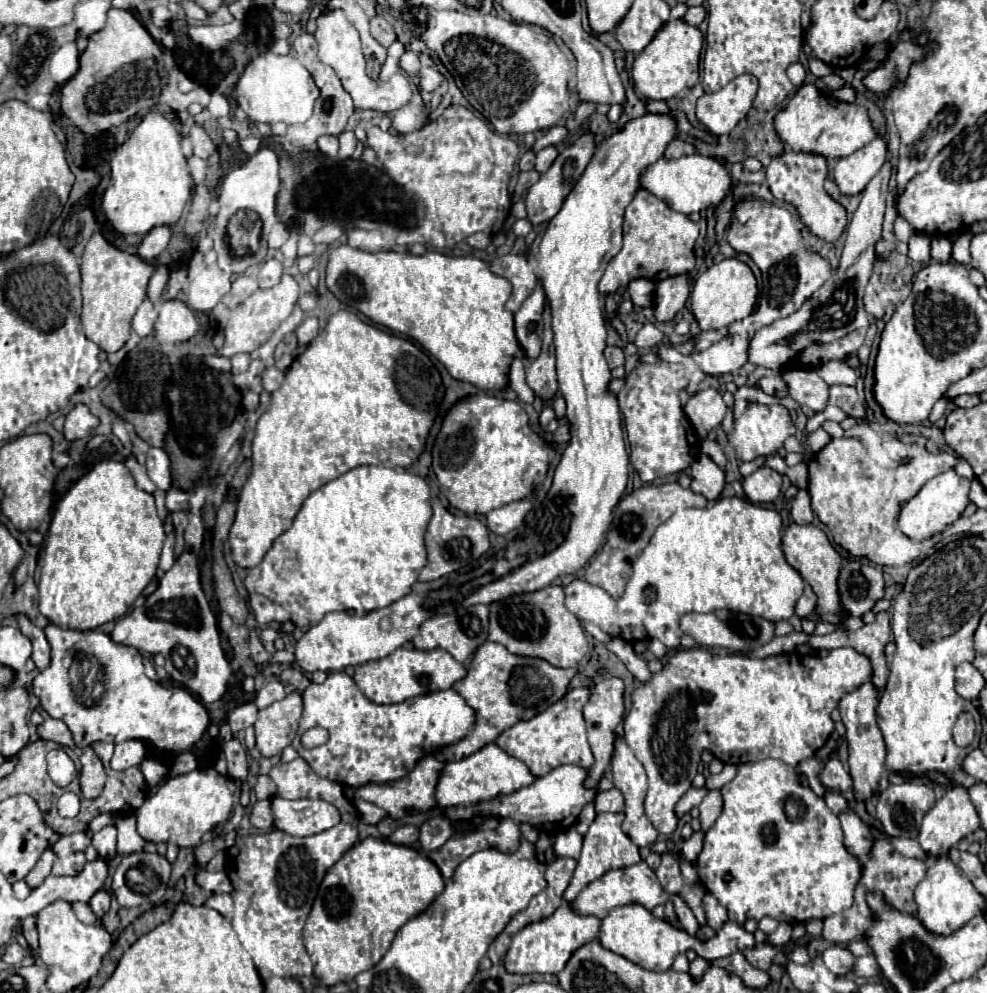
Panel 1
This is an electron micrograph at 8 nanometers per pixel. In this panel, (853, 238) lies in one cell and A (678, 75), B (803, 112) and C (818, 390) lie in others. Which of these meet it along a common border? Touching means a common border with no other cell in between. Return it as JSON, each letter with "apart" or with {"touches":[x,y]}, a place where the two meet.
{"A":"apart","B":"apart","C":{"touches":[786,368]}}

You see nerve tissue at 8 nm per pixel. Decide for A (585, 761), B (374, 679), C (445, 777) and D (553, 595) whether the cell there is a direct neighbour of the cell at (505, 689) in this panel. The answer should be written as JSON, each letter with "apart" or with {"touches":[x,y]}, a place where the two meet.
{"A":{"touches":[532,717]},"B":{"touches":[460,679]},"C":{"touches":[467,755]},"D":{"touches":[530,656]}}

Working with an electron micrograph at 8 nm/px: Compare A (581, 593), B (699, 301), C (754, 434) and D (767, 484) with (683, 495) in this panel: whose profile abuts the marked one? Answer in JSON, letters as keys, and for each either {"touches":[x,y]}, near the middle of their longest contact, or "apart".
{"A":{"touches":[637,556]},"B":"apart","C":"apart","D":"apart"}

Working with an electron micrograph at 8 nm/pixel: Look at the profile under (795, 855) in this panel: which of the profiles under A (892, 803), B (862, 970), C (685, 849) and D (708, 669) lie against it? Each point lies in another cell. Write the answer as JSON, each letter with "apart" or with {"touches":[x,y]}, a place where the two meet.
{"A":"apart","B":"apart","C":{"touches":[701,848]},"D":{"touches":[769,757]}}

